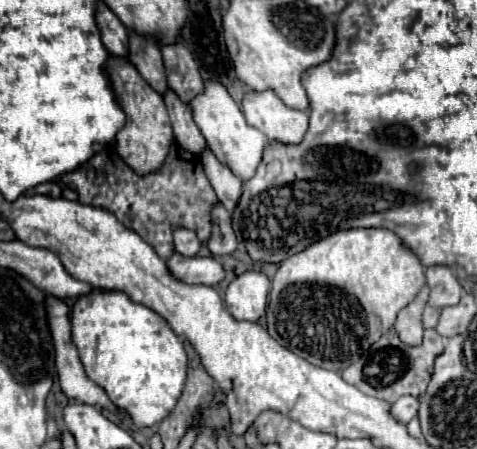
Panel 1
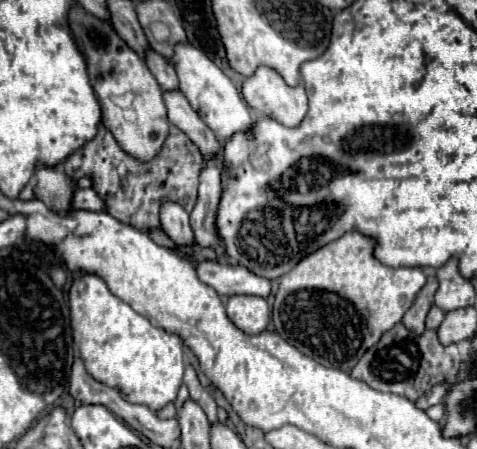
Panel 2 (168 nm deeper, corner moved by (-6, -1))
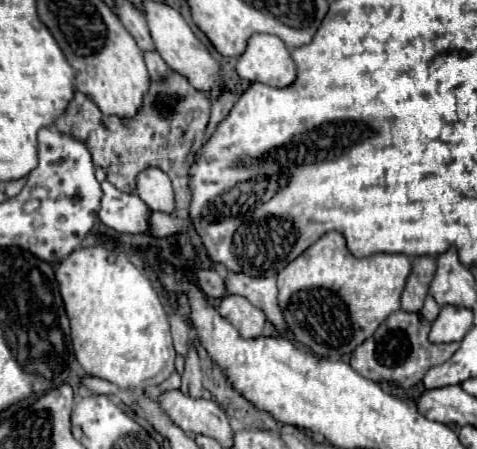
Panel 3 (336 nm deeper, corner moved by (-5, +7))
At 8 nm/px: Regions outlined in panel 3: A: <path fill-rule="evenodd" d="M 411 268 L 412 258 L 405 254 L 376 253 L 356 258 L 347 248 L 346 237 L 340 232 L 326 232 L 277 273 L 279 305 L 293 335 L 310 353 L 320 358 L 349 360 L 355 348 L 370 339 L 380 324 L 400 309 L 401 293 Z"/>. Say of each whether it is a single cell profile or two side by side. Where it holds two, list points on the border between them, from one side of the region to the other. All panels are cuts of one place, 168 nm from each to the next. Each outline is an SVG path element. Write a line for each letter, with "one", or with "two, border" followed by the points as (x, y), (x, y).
A: one

